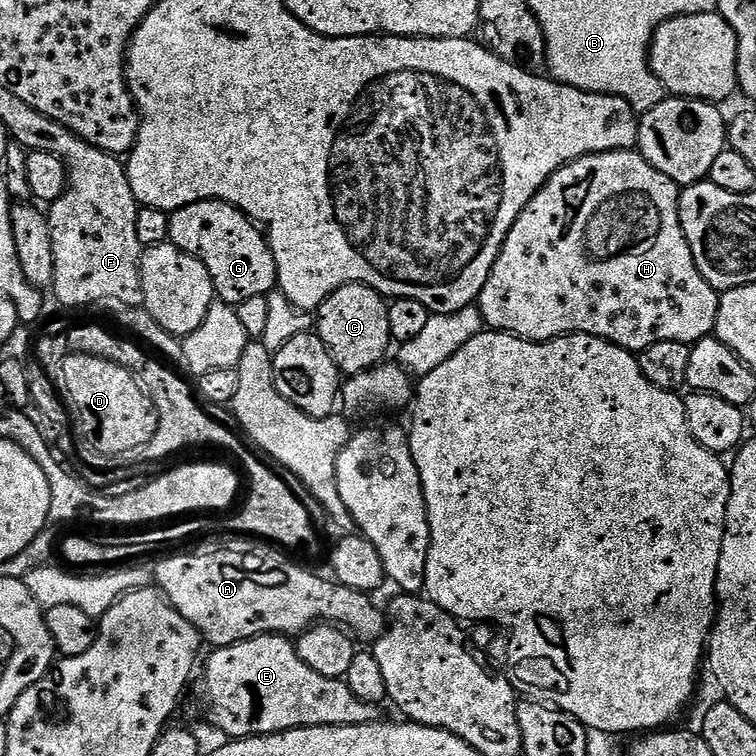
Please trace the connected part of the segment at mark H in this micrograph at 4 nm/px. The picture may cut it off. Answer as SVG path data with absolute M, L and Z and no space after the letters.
M639 151L599 152L593 156L583 156L564 168L559 168L552 177L538 190L535 198L528 203L526 210L514 222L510 234L504 240L502 250L492 267L490 278L480 292L478 307L484 315L484 323L497 332L511 332L523 340L541 342L558 336L583 334L597 336L612 344L625 348L628 352L645 352L654 342L682 342L689 346L698 340L711 337L716 331L716 319L720 309L721 293L706 282L694 262L694 254L686 242L686 234L680 225L681 189L666 174L662 174L650 162L646 162Z

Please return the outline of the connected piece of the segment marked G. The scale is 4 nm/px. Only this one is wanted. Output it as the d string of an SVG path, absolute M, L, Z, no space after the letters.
M221 200L194 202L170 215L170 243L198 258L210 274L216 296L225 304L238 305L246 298L268 296L277 287L276 263L267 235L245 212Z

